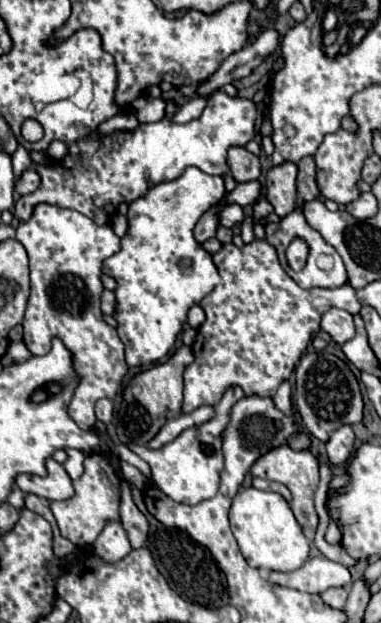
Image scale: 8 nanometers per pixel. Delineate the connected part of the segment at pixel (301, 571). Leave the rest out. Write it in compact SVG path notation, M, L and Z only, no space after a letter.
M313 557L303 567L283 573L271 571L269 581L305 593L323 593L329 587L345 587L351 583L349 569L325 557Z

